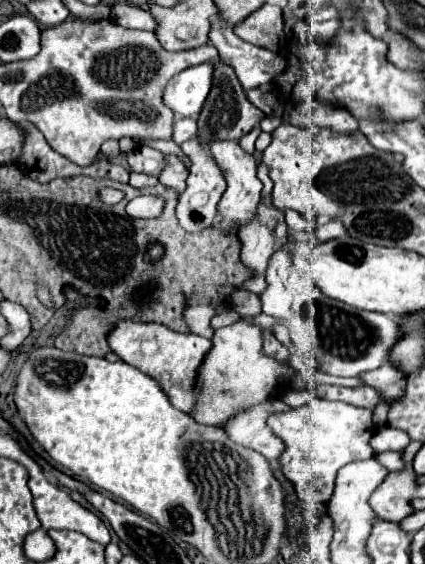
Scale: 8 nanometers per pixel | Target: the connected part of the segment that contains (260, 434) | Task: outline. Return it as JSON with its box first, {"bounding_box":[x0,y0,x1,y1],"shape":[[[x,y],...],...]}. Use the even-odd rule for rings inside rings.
{"bounding_box":[226,399,290,459],"shape":[[[280,399],[264,401],[260,405],[250,407],[248,411],[236,415],[230,421],[230,427],[226,427],[226,433],[234,443],[240,443],[244,447],[250,447],[258,453],[262,453],[266,459],[278,459],[284,451],[284,441],[274,435],[274,431],[266,425],[266,419],[274,413],[288,411],[290,407],[282,403]]]}

